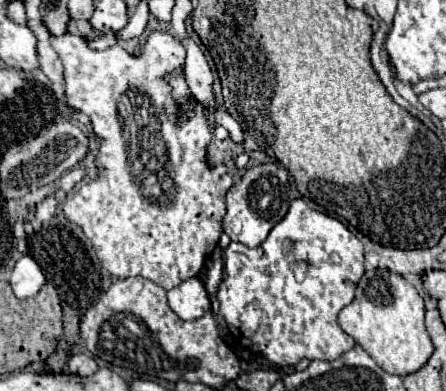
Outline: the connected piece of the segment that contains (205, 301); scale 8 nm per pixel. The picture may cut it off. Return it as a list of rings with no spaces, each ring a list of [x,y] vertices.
[[[188,278],[180,286],[168,290],[168,304],[182,320],[202,318],[210,310],[210,298],[200,278]]]

